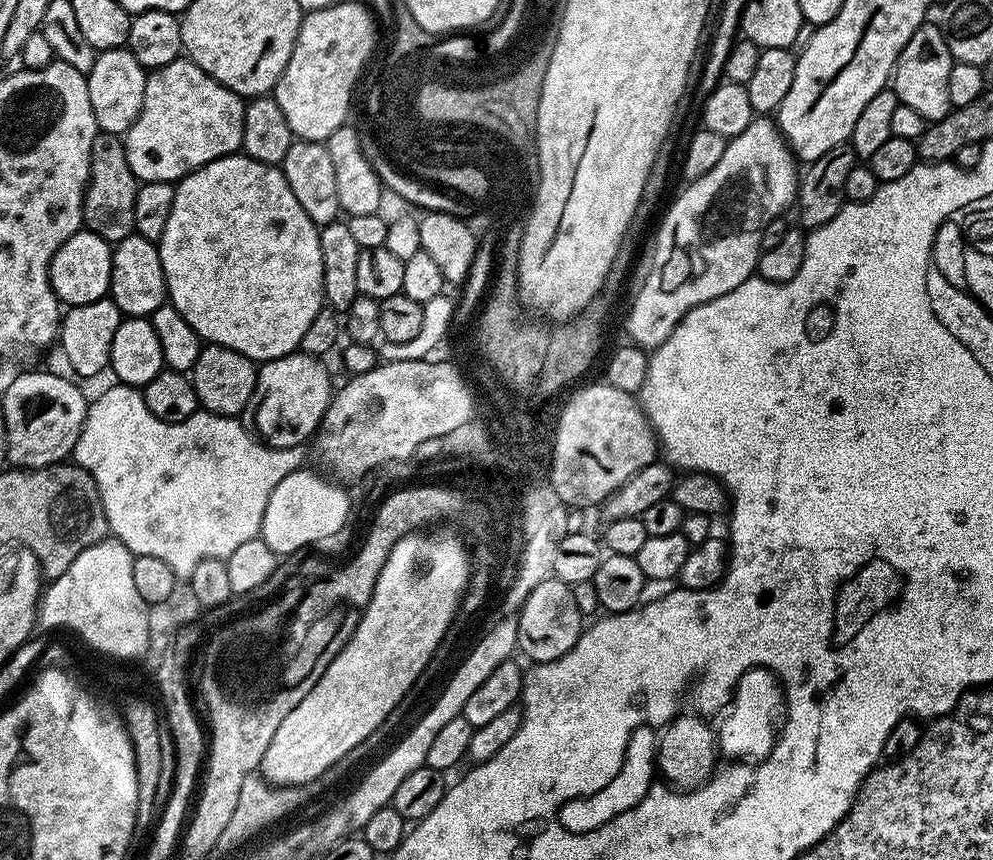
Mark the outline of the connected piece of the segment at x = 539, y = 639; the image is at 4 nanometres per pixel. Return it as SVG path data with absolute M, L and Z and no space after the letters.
M555 578L540 582L518 609L516 629L519 651L521 653L524 651L529 656L529 661L556 660L569 652L582 631L582 617L578 606L574 603L570 585Z

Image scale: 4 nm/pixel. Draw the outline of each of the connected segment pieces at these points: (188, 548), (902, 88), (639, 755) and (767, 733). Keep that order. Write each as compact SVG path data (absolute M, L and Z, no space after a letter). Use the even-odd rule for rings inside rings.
M115 386L108 388L104 396L93 399L88 405L88 413L84 419L82 430L78 434L78 442L74 446L71 459L80 468L84 468L94 478L94 482L100 491L104 513L108 519L111 535L122 541L133 556L149 556L150 558L162 558L170 570L178 578L186 578L206 558L225 561L242 542L250 542L260 536L262 518L266 514L266 502L270 502L270 494L274 494L274 486L286 478L286 474L299 472L305 467L303 447L299 448L270 448L263 440L252 435L251 431L239 419L231 416L219 416L213 412L197 410L190 418L182 422L162 422L162 418L154 418L150 414L150 406L146 406L143 391L136 386Z
M925 22L918 30L914 30L914 34L910 34L910 42L906 42L906 46L898 54L890 86L895 90L900 103L918 110L924 120L941 120L953 109L949 95L950 70L953 63L939 23Z
M641 726L632 731L622 759L620 769L607 777L608 781L597 792L589 796L576 796L573 800L565 799L558 809L560 824L568 832L593 832L606 826L623 812L629 812L652 789L654 777L657 775L656 741L658 732L655 727ZM652 775L654 777L652 777ZM612 776L612 777L611 777Z
M768 668L746 670L732 689L732 698L726 705L726 711L719 717L719 751L723 755L725 752L729 761L741 764L758 764L765 760L777 742L778 725L785 708L784 686L775 672Z

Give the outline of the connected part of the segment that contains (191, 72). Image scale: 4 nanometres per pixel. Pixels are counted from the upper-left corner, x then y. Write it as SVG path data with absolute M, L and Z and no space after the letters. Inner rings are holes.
M181 58L148 72L142 110L122 139L137 181L178 182L196 168L242 148L245 101L192 60Z

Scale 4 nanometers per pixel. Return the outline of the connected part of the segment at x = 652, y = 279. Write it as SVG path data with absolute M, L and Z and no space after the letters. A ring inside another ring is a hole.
M753 118L750 126L746 126L746 130L742 130L742 134L731 137L725 143L722 150L722 158L718 158L718 163L710 169L710 174L706 174L702 178L691 181L687 185L688 189L673 202L668 208L668 213L664 216L664 221L660 224L660 229L656 232L656 245L652 248L652 265L648 268L648 273L644 276L644 285L636 292L636 301L632 304L632 309L628 312L628 332L632 335L631 343L645 350L655 350L662 342L666 342L666 338L674 330L674 326L678 326L678 322L692 308L697 308L699 304L710 302L714 298L718 298L722 294L726 294L730 290L734 290L734 286L742 286L742 282L746 282L756 272L756 264L760 261L760 253L762 251L760 243L762 242L762 234L766 230L766 226L771 220L783 217L784 211L788 207L793 207L794 201L798 196L798 161L792 154L792 149L788 147L787 140L780 134L779 127L771 119Z

